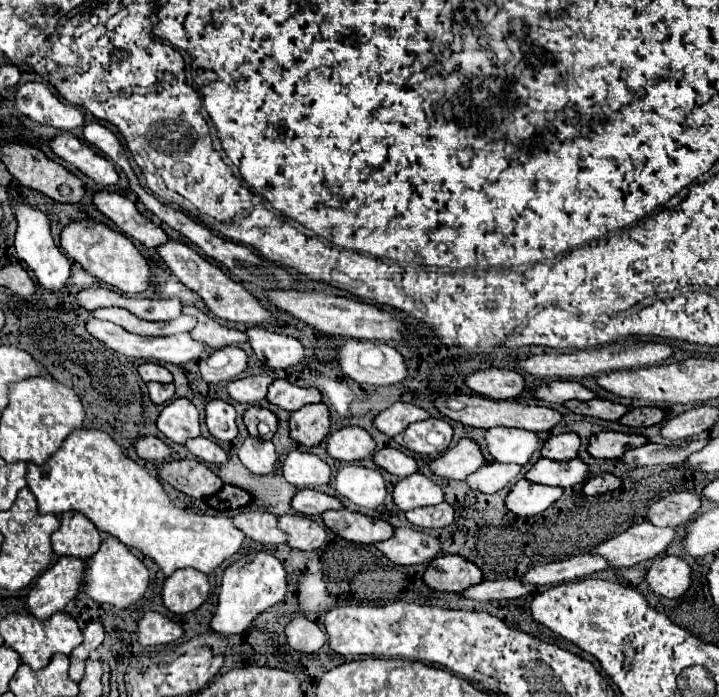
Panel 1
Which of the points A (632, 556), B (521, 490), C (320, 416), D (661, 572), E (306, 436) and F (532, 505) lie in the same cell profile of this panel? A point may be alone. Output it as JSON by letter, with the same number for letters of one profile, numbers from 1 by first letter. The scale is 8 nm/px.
{"A":1,"B":2,"C":3,"D":4,"E":3,"F":2}

